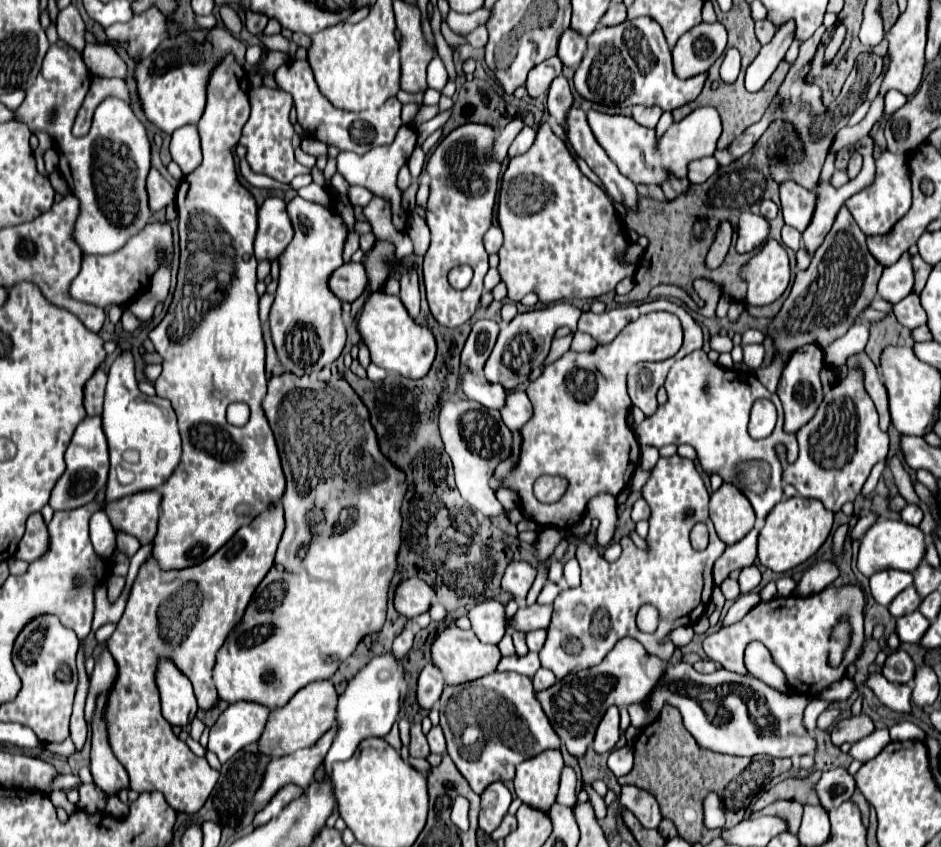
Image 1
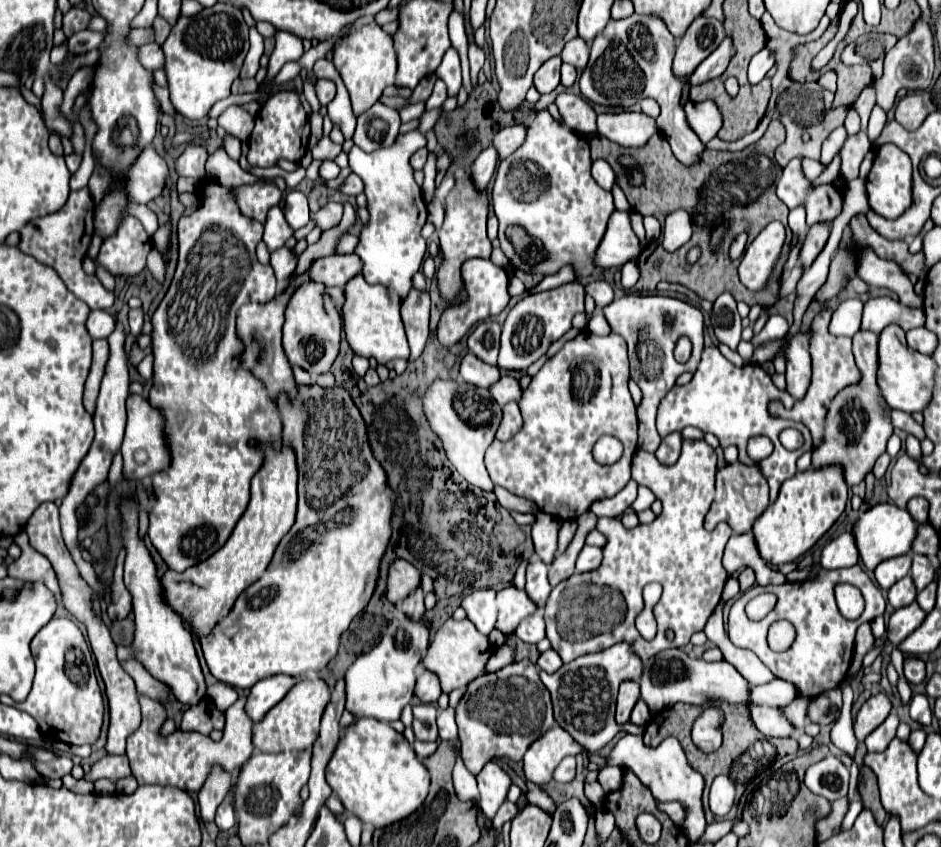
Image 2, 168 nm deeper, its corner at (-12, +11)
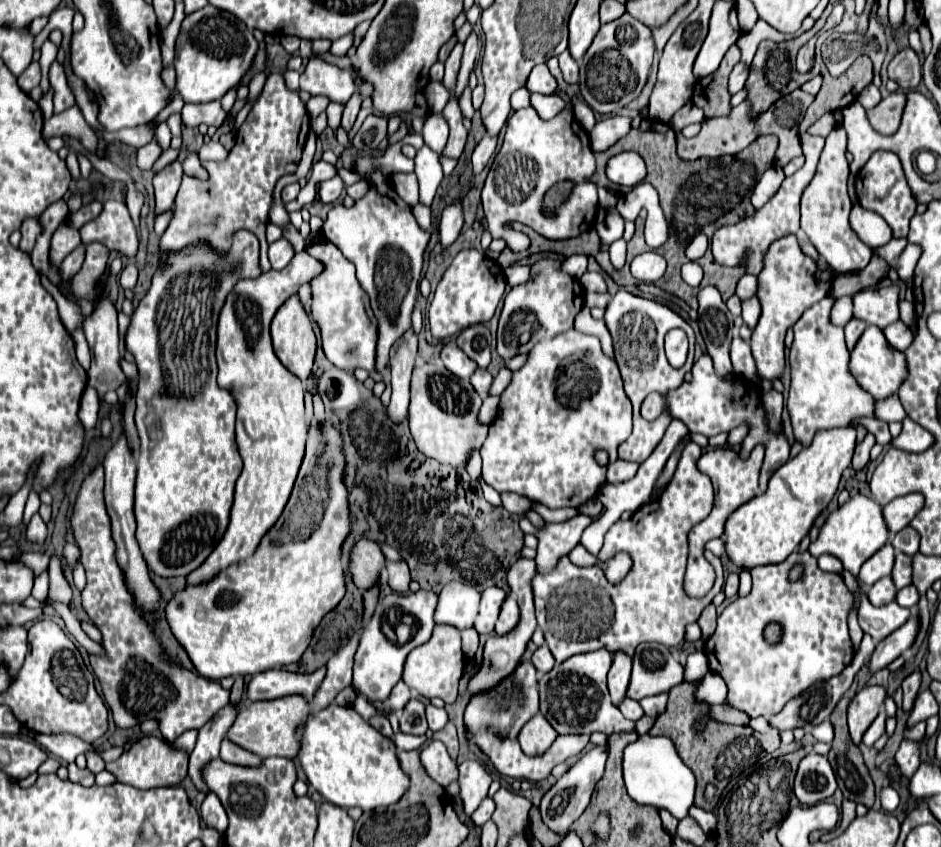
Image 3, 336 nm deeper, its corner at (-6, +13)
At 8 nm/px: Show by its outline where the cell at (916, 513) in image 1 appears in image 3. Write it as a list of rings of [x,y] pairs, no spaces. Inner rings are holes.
[[[920,493],[902,495],[890,501],[884,507],[884,517],[886,517],[886,523],[890,525],[890,533],[898,533],[900,529],[904,529],[922,507],[924,507],[924,495]]]

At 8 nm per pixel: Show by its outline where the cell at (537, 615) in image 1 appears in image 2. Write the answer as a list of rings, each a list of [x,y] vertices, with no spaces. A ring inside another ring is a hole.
[[[506,587],[502,591],[498,591],[496,595],[496,603],[498,603],[498,621],[496,621],[496,629],[502,633],[514,633],[516,625],[536,613],[536,605],[528,599],[528,595],[516,587]]]

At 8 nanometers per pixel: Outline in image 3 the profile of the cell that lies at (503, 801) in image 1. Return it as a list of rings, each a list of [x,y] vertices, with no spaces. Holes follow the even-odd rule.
[[[464,761],[460,763],[460,797],[464,801],[466,815],[472,815],[478,805],[488,797],[488,789],[492,785],[490,773],[478,761]]]

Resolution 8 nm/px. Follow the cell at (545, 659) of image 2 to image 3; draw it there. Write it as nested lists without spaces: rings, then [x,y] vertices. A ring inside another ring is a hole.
[[[542,645],[542,647],[538,647],[538,649],[534,651],[532,663],[534,663],[534,667],[538,669],[538,673],[542,673],[542,675],[548,673],[548,671],[554,667],[554,657],[552,657],[548,645]]]

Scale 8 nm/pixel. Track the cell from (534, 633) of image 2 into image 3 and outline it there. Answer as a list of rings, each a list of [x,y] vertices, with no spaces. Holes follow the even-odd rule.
[[[508,593],[506,605],[502,605],[502,613],[500,613],[498,623],[496,623],[496,633],[508,635],[518,625],[518,621],[520,621],[520,607],[516,603],[514,593]]]

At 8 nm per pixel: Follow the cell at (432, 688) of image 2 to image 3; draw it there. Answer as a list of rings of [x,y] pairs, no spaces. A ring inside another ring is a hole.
[[[400,681],[400,683],[396,683],[396,687],[392,689],[388,703],[392,705],[392,709],[400,711],[400,709],[404,709],[404,705],[410,701],[410,697],[412,697],[410,687],[408,687],[404,681]]]

